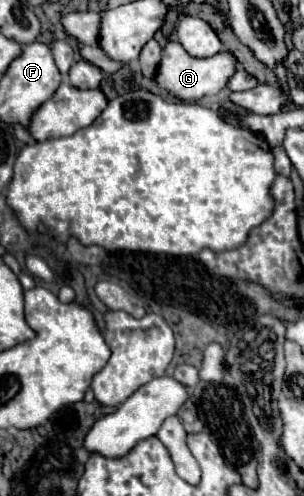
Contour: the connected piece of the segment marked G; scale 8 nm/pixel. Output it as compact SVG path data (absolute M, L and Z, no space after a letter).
M169 40L165 44L165 48L163 48L163 58L161 58L159 66L157 66L155 82L157 82L157 86L161 90L165 90L167 94L171 94L177 100L197 102L203 96L217 94L227 84L227 80L233 76L235 68L237 68L235 58L229 52L215 54L213 58L193 58L193 56L189 56L185 52L185 48L179 42Z

